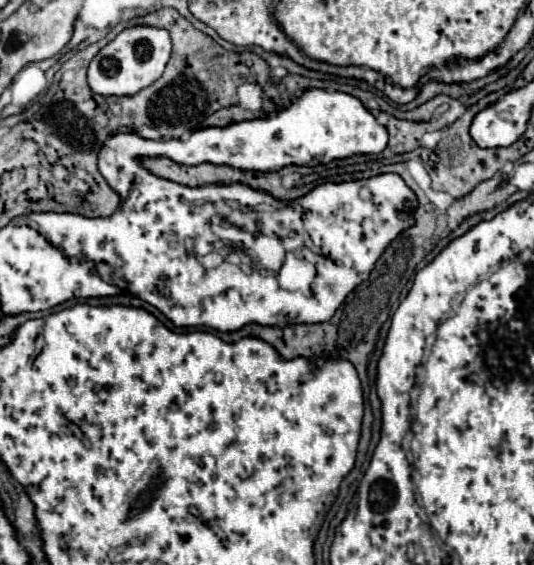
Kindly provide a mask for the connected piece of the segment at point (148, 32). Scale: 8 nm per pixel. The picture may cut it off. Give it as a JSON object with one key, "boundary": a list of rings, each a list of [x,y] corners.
{"boundary":[[[150,25],[128,27],[96,53],[96,57],[88,67],[88,85],[94,93],[104,97],[134,95],[162,77],[170,53],[172,53],[172,41],[166,29]]]}

